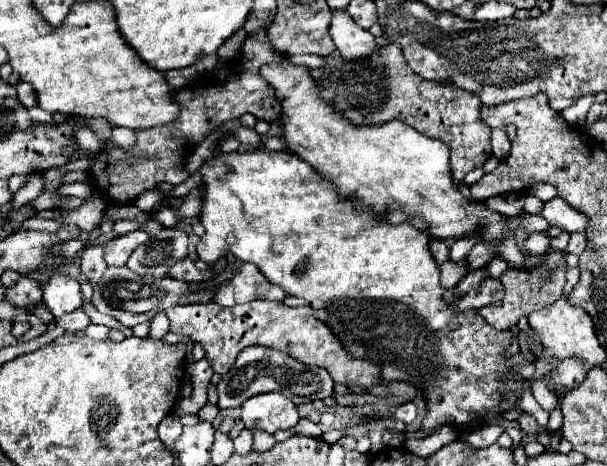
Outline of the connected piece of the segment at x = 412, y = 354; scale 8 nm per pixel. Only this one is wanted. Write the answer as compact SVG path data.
M254 149L254 151L244 151L244 153L238 153L238 151L236 153L218 153L216 157L210 157L200 167L200 179L202 179L202 189L204 189L204 199L202 199L202 207L200 207L200 221L202 221L206 231L204 231L204 237L200 237L200 241L196 245L196 253L204 263L212 265L212 263L226 259L226 257L234 257L234 259L242 259L246 263L254 263L266 275L266 279L270 283L280 285L288 295L308 299L310 307L314 309L314 317L324 321L334 331L334 335L346 345L350 355L382 363L382 379L384 381L410 381L410 383L416 383L426 393L428 415L424 417L424 427L428 431L434 431L444 423L450 423L458 429L464 427L464 425L472 425L474 421L478 421L478 417L488 417L488 413L492 413L498 407L498 403L502 399L500 381L502 381L502 375L508 371L504 351L512 341L512 333L510 331L498 331L498 329L490 327L484 321L484 317L474 309L464 311L464 313L446 309L448 303L442 299L444 289L438 281L440 269L438 269L438 263L434 261L434 257L428 249L428 241L430 241L428 233L414 229L410 223L388 225L384 221L374 219L374 215L368 209L360 207L358 203L340 201L338 195L336 195L336 189L332 187L332 183L328 179L322 179L318 173L314 173L310 169L308 163L304 163L294 153L288 153L288 151Z

